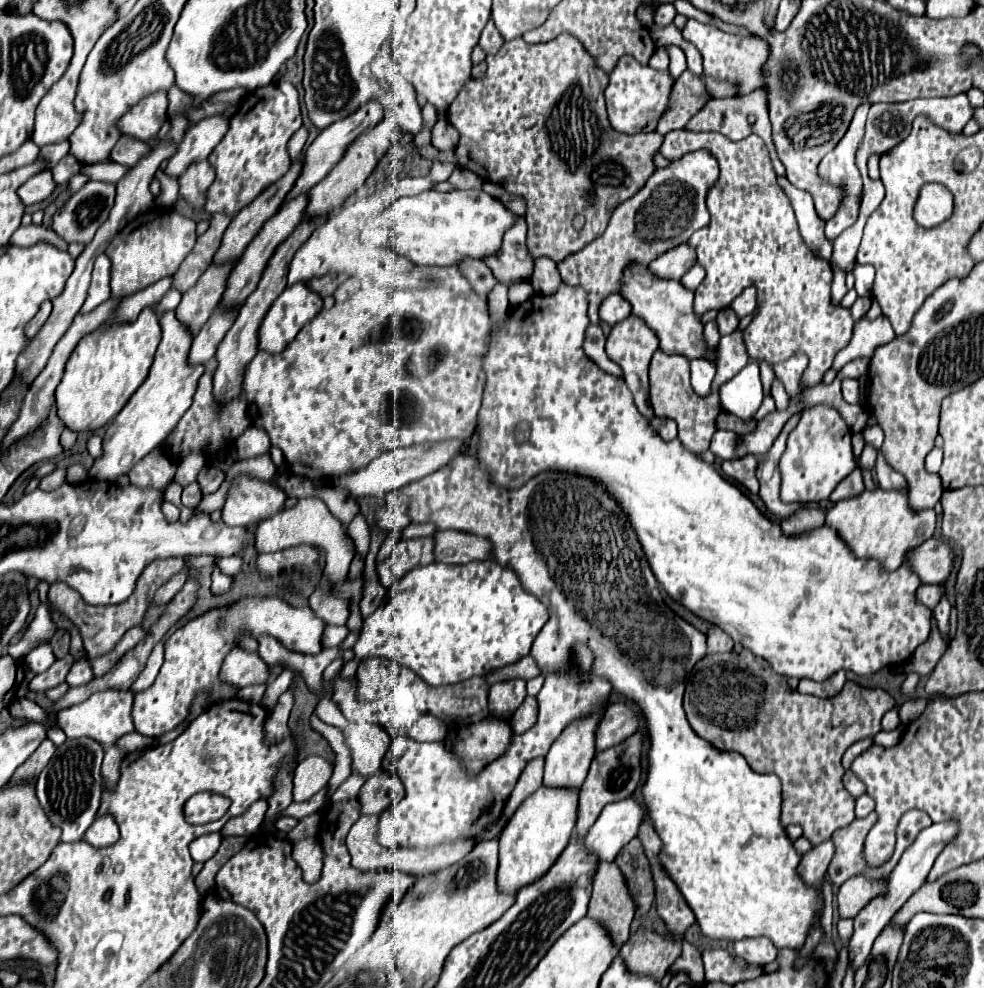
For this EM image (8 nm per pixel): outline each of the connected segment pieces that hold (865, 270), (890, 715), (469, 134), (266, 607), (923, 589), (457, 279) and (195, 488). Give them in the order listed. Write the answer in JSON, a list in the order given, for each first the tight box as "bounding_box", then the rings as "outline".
[{"bounding_box":[852,264,874,296],"outline":[[[858,264],[852,270],[854,278],[856,278],[856,292],[858,296],[870,296],[870,288],[874,282],[874,266],[872,264]]]},{"bounding_box":[882,708,900,732],"outline":[[[892,708],[892,710],[888,710],[888,712],[884,714],[884,718],[882,718],[882,730],[884,730],[884,732],[890,732],[890,730],[894,730],[894,728],[898,726],[898,722],[900,722],[898,710]]]},{"bounding_box":[448,34,664,262],"outline":[[[560,34],[546,44],[526,44],[522,38],[510,40],[502,44],[496,56],[488,56],[486,62],[486,74],[468,80],[448,108],[448,120],[460,134],[458,146],[454,148],[458,166],[524,198],[528,252],[534,258],[548,256],[560,262],[560,258],[598,238],[608,224],[612,206],[644,186],[644,180],[656,168],[652,154],[658,152],[664,136],[658,132],[630,136],[612,130],[604,106],[608,74],[594,64],[592,56],[570,34]]]},{"bounding_box":[134,596,326,738],"outline":[[[246,596],[230,606],[212,608],[192,618],[164,642],[166,656],[156,682],[134,696],[134,730],[152,738],[174,730],[188,716],[190,706],[200,692],[208,692],[210,702],[236,698],[238,688],[220,682],[220,666],[224,656],[238,648],[240,636],[250,634],[252,638],[260,638],[262,634],[268,634],[272,638],[280,638],[280,642],[294,652],[318,654],[322,650],[320,638],[324,626],[326,624],[316,618],[310,608],[294,608],[280,598],[260,596]]]},{"bounding_box":[916,584,940,608],"outline":[[[922,584],[918,590],[916,590],[916,600],[928,608],[934,608],[940,600],[940,588],[938,586],[930,586],[930,584]]]},{"bounding_box":[242,256,488,480],"outline":[[[398,256],[396,264],[388,270],[380,270],[370,276],[370,282],[362,286],[356,294],[352,294],[346,302],[334,304],[330,310],[320,310],[316,318],[312,318],[296,338],[280,352],[270,354],[266,350],[258,350],[252,362],[244,370],[242,382],[242,400],[248,404],[248,414],[252,426],[264,428],[270,436],[272,446],[280,448],[286,456],[286,462],[294,474],[306,476],[310,480],[330,478],[346,474],[348,470],[360,470],[370,460],[378,458],[382,452],[394,448],[408,448],[426,442],[446,442],[446,440],[470,440],[476,424],[476,414],[480,410],[482,388],[484,388],[484,372],[480,366],[480,356],[484,356],[484,338],[488,334],[488,308],[482,296],[478,296],[468,280],[460,274],[456,266],[436,268],[436,266],[416,266],[408,258]]]},{"bounding_box":[182,482,202,510],"outline":[[[192,482],[190,486],[184,488],[184,492],[182,492],[182,504],[184,504],[184,506],[188,506],[188,508],[194,510],[194,506],[196,506],[200,500],[202,500],[202,492],[200,492],[198,482]]]}]

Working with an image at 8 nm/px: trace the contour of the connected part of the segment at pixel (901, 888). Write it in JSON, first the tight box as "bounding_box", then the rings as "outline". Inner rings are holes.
{"bounding_box":[848,822,956,968],"outline":[[[938,822],[938,824],[932,824],[928,826],[926,830],[922,830],[916,838],[916,842],[902,854],[900,862],[896,864],[896,868],[892,870],[892,874],[888,876],[888,882],[886,882],[886,892],[884,894],[878,894],[874,896],[860,912],[858,916],[854,918],[854,934],[848,942],[848,948],[850,948],[850,960],[854,962],[854,968],[862,966],[864,960],[868,958],[870,950],[872,950],[872,944],[876,940],[876,936],[884,930],[884,926],[890,922],[890,918],[896,914],[896,910],[900,910],[900,906],[924,884],[930,868],[932,868],[932,862],[936,860],[936,856],[940,854],[942,846],[946,842],[950,842],[950,838],[954,838],[956,834],[956,824],[954,822]]]}

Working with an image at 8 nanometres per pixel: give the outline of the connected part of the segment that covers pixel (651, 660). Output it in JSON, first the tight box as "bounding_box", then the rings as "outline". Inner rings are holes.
{"bounding_box":[380,454,822,948],"outline":[[[456,454],[446,466],[442,466],[440,470],[424,476],[422,480],[410,482],[408,486],[400,488],[398,492],[388,492],[382,498],[380,508],[382,510],[390,510],[396,506],[408,506],[408,516],[412,522],[420,524],[420,522],[432,522],[438,530],[460,530],[460,532],[470,532],[476,536],[482,536],[486,540],[492,540],[492,560],[500,562],[502,566],[508,566],[510,570],[514,570],[520,578],[520,584],[526,592],[534,594],[536,598],[540,598],[540,602],[544,606],[548,606],[550,618],[544,624],[544,628],[540,630],[540,634],[536,636],[532,648],[530,648],[530,656],[538,662],[542,674],[550,674],[550,672],[564,672],[564,670],[572,670],[572,656],[574,656],[574,644],[584,644],[592,650],[594,654],[594,662],[590,668],[592,676],[602,676],[606,680],[610,680],[612,684],[612,692],[632,700],[644,720],[646,720],[646,728],[648,728],[648,738],[650,738],[650,750],[648,750],[648,774],[646,774],[646,782],[642,786],[642,800],[646,806],[646,812],[652,820],[654,830],[658,832],[660,840],[662,840],[662,848],[660,848],[660,864],[664,870],[668,870],[666,874],[672,878],[672,882],[678,886],[680,894],[684,896],[684,900],[688,902],[690,910],[696,916],[696,922],[702,928],[702,934],[708,938],[718,938],[718,940],[740,940],[740,938],[752,938],[752,936],[766,936],[774,942],[776,948],[800,948],[808,936],[810,926],[814,924],[814,914],[822,910],[822,900],[816,894],[814,886],[806,886],[800,876],[796,874],[796,866],[800,862],[800,856],[796,854],[792,840],[788,838],[784,826],[780,824],[780,780],[774,774],[758,774],[750,768],[750,764],[746,762],[746,758],[736,752],[736,750],[718,750],[716,746],[712,746],[708,740],[700,738],[688,724],[684,708],[682,708],[682,696],[684,696],[686,688],[686,666],[694,666],[700,658],[706,656],[706,636],[696,630],[692,624],[688,624],[686,620],[682,620],[678,614],[674,614],[662,600],[660,590],[658,590],[658,582],[648,566],[648,560],[640,548],[640,542],[630,526],[630,522],[626,520],[624,512],[616,506],[616,502],[594,482],[590,482],[588,478],[580,478],[574,474],[562,474],[562,472],[542,472],[534,478],[530,478],[522,488],[516,490],[508,490],[508,488],[498,488],[490,482],[488,474],[484,470],[480,470],[476,458],[472,458],[470,454]]]}

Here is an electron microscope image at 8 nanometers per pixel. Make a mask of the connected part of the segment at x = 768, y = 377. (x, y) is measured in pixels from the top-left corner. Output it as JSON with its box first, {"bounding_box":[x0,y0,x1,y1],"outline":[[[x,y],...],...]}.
{"bounding_box":[760,362,776,396],"outline":[[[762,362],[760,364],[760,376],[762,376],[762,386],[764,386],[764,396],[768,396],[770,394],[770,388],[772,388],[772,380],[776,378],[772,366],[768,366],[768,364]]]}

